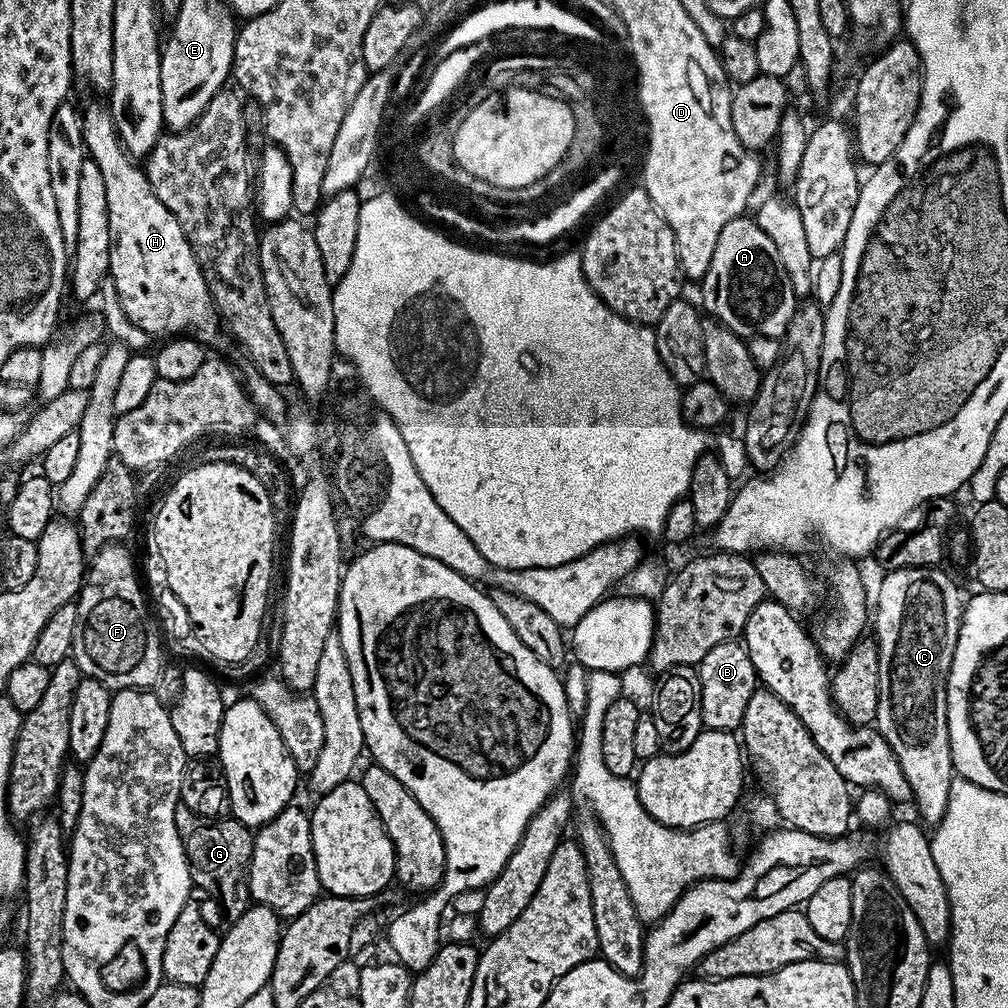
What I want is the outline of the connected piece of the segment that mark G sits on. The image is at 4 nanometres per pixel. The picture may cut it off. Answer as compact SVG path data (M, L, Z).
M180 803L174 814L174 826L178 830L178 838L182 842L182 850L188 859L188 869L192 875L193 885L200 888L208 896L213 896L220 903L222 911L228 915L229 921L242 918L242 914L250 907L250 897L248 894L248 867L252 857L253 829L248 828L241 820L235 818L213 818L210 816L199 816L194 814L184 804Z

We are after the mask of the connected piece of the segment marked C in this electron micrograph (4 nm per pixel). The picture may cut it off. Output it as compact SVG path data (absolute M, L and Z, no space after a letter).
M937 566L885 571L880 589L874 592L874 638L880 650L880 701L874 727L884 735L886 742L890 742L902 772L910 782L914 805L920 811L919 819L928 826L942 822L954 779L948 725L948 675L954 662L954 648L958 646L960 620L964 617L960 592L942 569Z

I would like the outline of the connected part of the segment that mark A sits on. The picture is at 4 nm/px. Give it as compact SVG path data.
M747 215L735 216L722 226L722 234L718 234L718 246L714 246L714 258L710 258L710 270L706 270L702 287L703 311L717 324L724 325L741 338L783 337L798 307L798 298L782 266L782 258L778 258L778 250L774 250L774 242L770 242L755 219Z

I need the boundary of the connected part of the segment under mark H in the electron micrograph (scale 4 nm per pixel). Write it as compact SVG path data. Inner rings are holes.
M92 104L82 112L82 134L87 155L102 170L102 178L106 181L106 202L110 214L110 262L108 276L111 287L120 300L122 310L128 323L140 328L149 337L172 338L177 334L192 333L195 339L205 346L211 346L216 340L216 320L218 313L212 302L206 278L196 260L194 250L178 222L178 218L158 198L148 180L148 173L140 168L135 159L129 156L124 144L120 141L118 130L112 121L112 113L107 107Z

